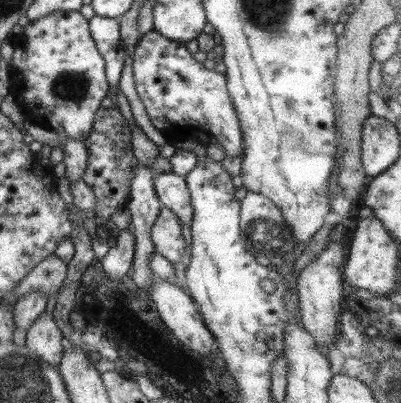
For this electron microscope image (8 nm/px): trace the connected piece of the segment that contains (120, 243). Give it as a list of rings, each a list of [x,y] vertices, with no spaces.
[[[132,229],[120,231],[115,248],[101,259],[102,270],[110,279],[122,279],[131,274],[135,254],[135,239]]]

